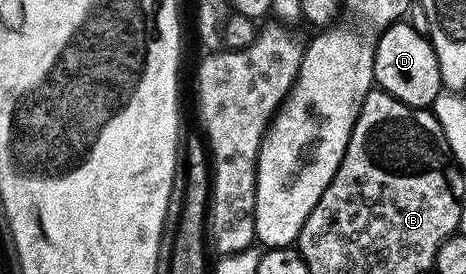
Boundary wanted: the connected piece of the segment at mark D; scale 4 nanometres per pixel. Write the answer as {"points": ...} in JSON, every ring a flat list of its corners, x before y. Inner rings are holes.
{"points":[[397,22,379,33,375,46,375,87,381,92,398,98,398,102,406,102,406,106,411,108,431,109,432,103,442,95,438,58,434,54,431,40,427,36,418,34,414,26,406,22]]}

